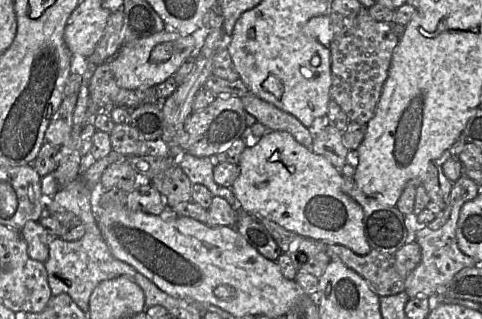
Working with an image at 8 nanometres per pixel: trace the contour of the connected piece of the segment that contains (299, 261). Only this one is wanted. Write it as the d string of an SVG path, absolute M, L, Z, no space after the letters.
M303 237L298 247L289 255L298 272L306 272L319 278L332 260L327 253L327 244L311 238Z

